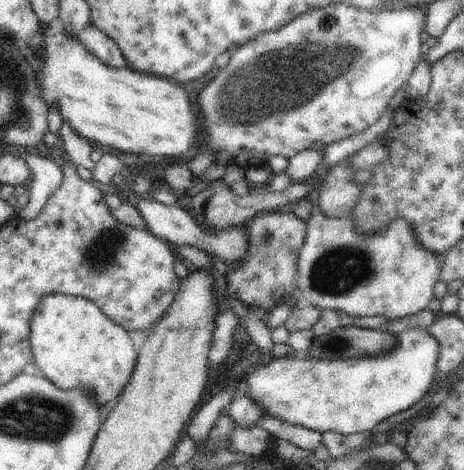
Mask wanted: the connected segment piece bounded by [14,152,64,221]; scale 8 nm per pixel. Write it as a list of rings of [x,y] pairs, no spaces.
[[[30,154],[19,155],[30,169],[30,179],[28,181],[30,189],[30,200],[14,215],[18,215],[23,220],[31,221],[40,216],[49,196],[53,194],[63,183],[63,171],[53,160],[53,155]]]

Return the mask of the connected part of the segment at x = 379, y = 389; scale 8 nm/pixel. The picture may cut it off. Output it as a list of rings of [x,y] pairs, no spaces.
[[[428,329],[402,331],[396,336],[399,340],[397,347],[391,353],[376,358],[311,359],[298,353],[274,357],[271,362],[255,365],[254,370],[240,378],[240,382],[235,380],[236,386],[239,386],[236,396],[246,392],[263,414],[270,414],[282,422],[296,424],[320,434],[328,431],[354,434],[372,430],[382,420],[417,404],[429,391],[437,374],[439,344],[433,335],[428,334]]]

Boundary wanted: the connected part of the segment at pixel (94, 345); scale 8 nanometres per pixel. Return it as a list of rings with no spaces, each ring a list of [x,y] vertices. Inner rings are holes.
[[[52,293],[41,298],[35,312],[29,318],[29,347],[33,356],[36,374],[50,379],[58,388],[68,390],[88,387],[104,406],[118,396],[118,392],[129,383],[137,362],[138,351],[128,337],[127,330],[114,324],[103,312],[86,297]]]

